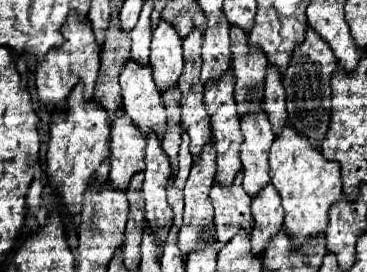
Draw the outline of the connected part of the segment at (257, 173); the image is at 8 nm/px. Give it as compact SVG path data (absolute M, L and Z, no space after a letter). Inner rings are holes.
M263 111L241 119L241 131L243 131L243 143L241 143L243 189L251 197L255 197L259 189L271 183L267 161L269 161L269 149L271 143L275 141L275 135Z

